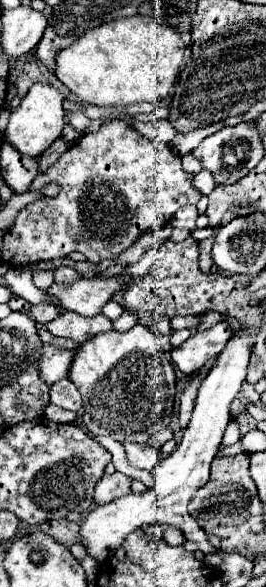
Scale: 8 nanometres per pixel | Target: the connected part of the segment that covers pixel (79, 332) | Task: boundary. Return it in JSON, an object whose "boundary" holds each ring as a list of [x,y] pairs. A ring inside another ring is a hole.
{"boundary":[[[63,311],[55,321],[47,323],[47,329],[55,337],[65,337],[73,339],[75,343],[83,345],[87,339],[93,339],[97,333],[111,331],[111,321],[105,315],[95,315],[95,317],[83,317],[73,311]]]}

